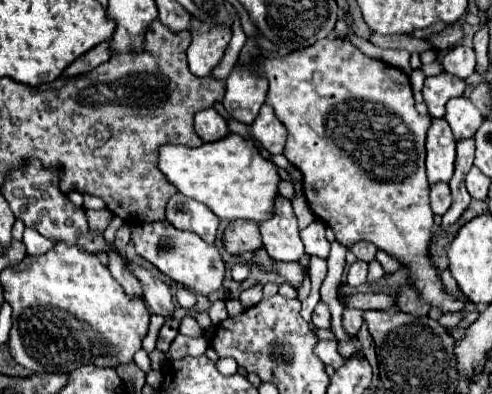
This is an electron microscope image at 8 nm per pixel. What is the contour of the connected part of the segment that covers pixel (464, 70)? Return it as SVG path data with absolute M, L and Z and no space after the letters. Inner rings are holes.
M457 45L441 61L443 69L455 77L467 79L475 71L475 51L467 45Z

